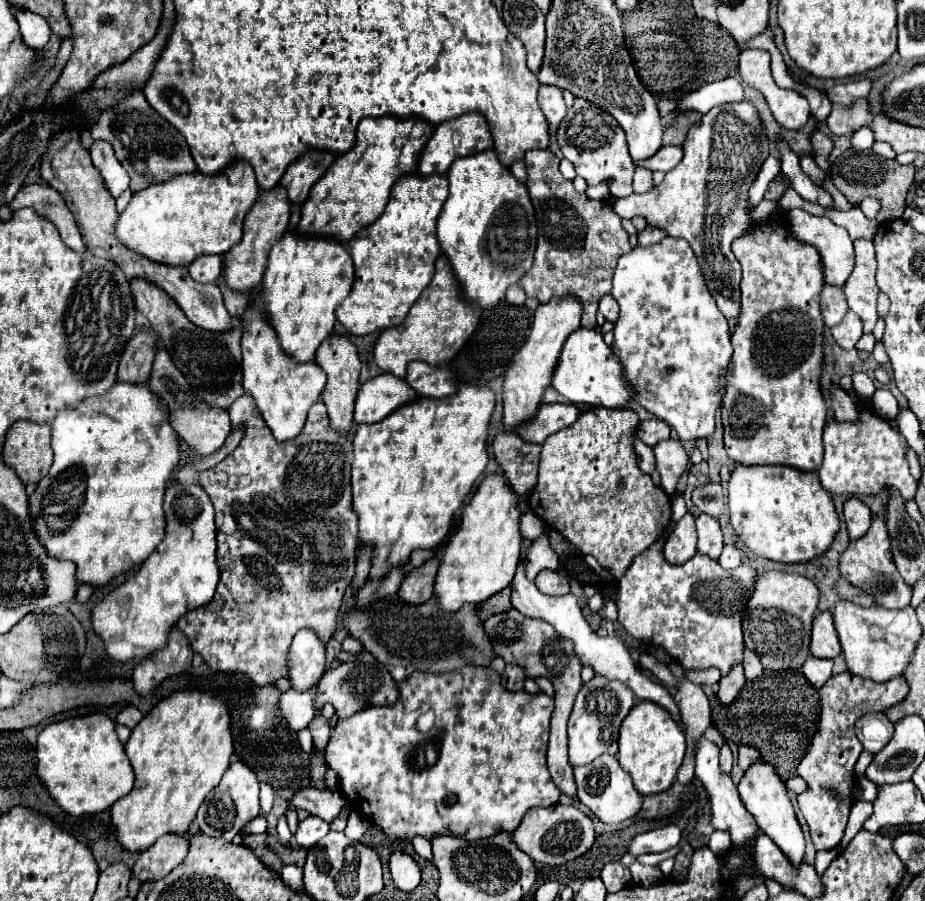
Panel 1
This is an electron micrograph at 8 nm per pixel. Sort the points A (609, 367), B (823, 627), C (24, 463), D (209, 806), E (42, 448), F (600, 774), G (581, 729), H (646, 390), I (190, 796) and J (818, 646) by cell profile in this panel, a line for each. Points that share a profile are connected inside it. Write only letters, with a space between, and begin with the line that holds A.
A
B J
C E
D
F
G
H
I

